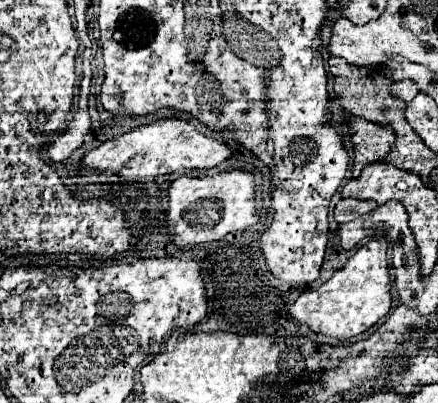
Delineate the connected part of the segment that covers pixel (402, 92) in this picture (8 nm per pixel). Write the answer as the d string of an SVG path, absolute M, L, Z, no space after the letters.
M398 81L398 83L394 83L394 85L390 87L390 91L394 93L394 97L410 103L410 101L414 99L414 95L418 93L418 87L416 87L414 81Z

